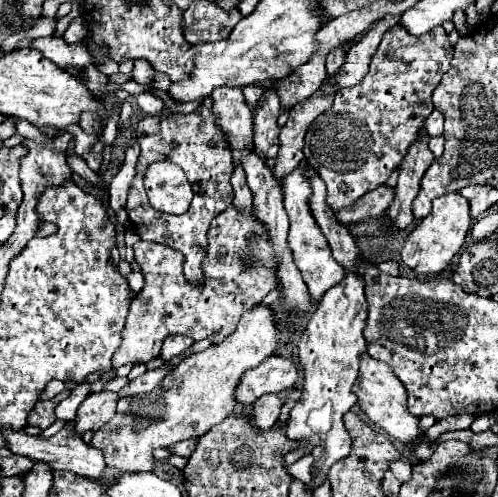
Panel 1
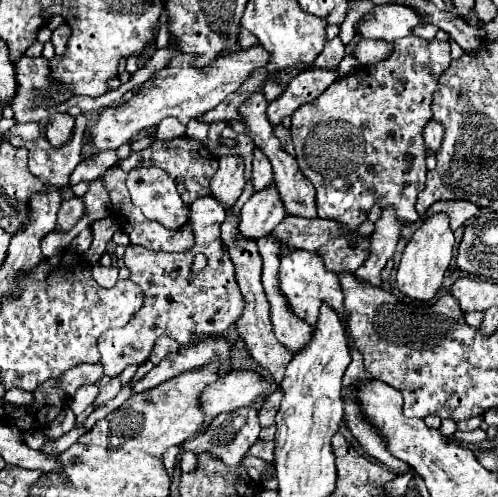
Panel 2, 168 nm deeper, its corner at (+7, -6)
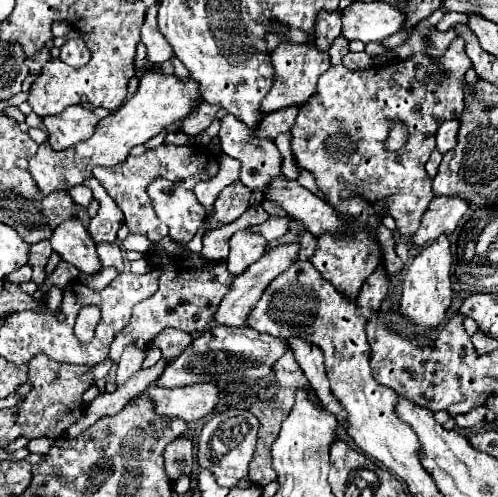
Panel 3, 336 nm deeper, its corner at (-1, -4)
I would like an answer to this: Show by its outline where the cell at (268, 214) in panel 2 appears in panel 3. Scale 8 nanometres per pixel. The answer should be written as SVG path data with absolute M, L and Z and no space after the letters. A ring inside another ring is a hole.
M252 228L238 230L230 238L230 256L228 256L228 270L232 274L242 274L256 258L260 258L266 250L268 242L264 236L252 232Z

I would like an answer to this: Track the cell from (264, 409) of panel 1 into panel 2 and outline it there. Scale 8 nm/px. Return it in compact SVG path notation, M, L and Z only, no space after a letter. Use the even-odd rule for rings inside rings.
M238 408L234 412L216 416L202 432L198 432L192 440L188 440L182 446L182 450L190 450L194 454L202 454L204 452L204 454L220 460L228 468L236 468L242 462L244 454L250 450L250 446L258 440L258 434L260 434L258 412L254 408Z

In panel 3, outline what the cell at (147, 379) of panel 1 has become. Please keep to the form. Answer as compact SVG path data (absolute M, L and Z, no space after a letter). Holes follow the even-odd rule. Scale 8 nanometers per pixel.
M214 326L214 334L208 330L202 336L194 338L188 350L172 360L164 376L154 384L164 388L188 386L194 382L234 382L238 378L262 378L272 372L274 362L280 358L280 352L286 352L288 342L284 338L272 338L270 334L260 334L248 326Z

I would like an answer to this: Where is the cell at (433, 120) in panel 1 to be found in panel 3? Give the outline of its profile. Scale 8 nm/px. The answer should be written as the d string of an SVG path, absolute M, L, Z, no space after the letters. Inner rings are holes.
M456 120L444 122L436 132L436 148L442 154L452 150L452 146L456 146L456 134L458 134L458 122Z

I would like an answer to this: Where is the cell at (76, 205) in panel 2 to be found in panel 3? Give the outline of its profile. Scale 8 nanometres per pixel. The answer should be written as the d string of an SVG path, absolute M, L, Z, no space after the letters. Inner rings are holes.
M70 218L62 222L50 238L52 248L62 256L62 260L74 264L84 274L96 274L102 266L96 256L94 242L90 240L80 218Z

